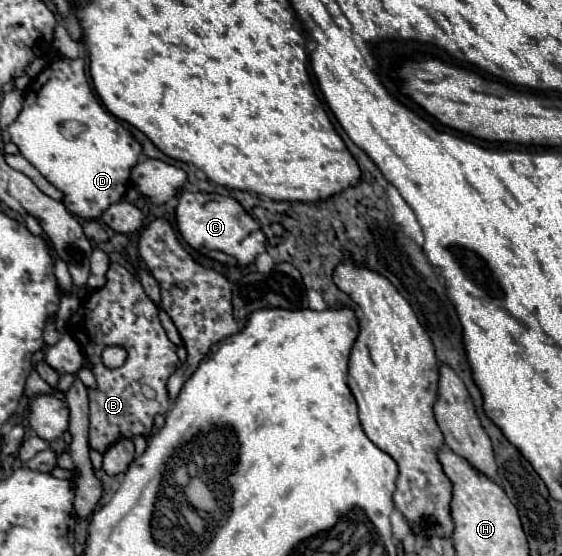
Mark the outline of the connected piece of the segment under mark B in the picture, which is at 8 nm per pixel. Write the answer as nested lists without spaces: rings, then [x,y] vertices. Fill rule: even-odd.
[[[115,262],[109,264],[105,278],[105,286],[89,292],[67,324],[67,332],[81,344],[97,380],[97,388],[89,388],[89,446],[101,454],[119,438],[133,440],[135,436],[147,438],[151,434],[155,414],[169,410],[165,384],[183,364],[177,356],[177,346],[167,338],[159,322],[157,306],[147,298],[141,282],[125,266]],[[111,344],[121,344],[129,354],[119,368],[107,368],[101,362],[103,348]]]

